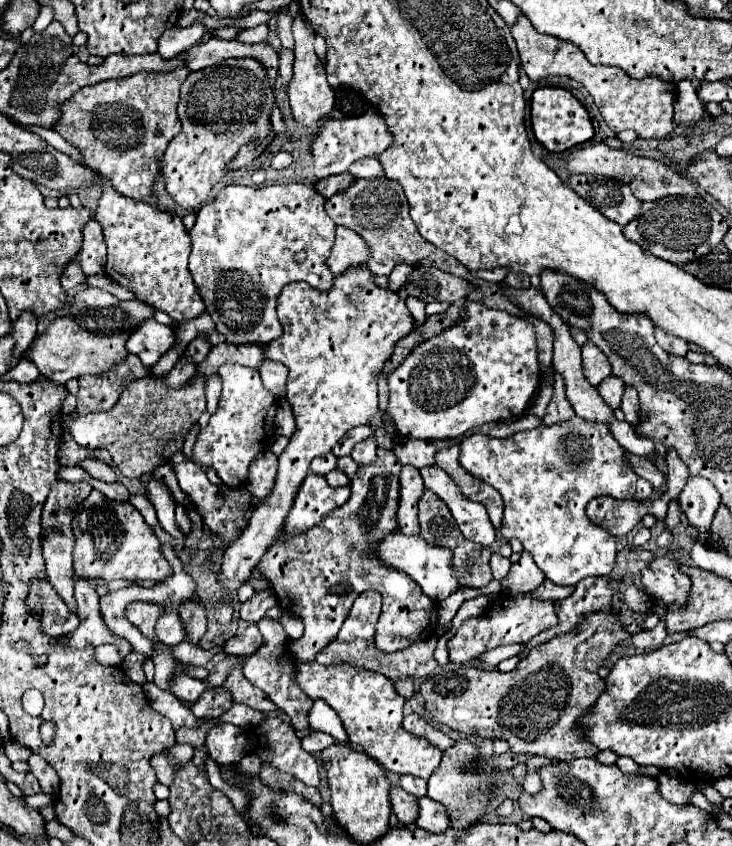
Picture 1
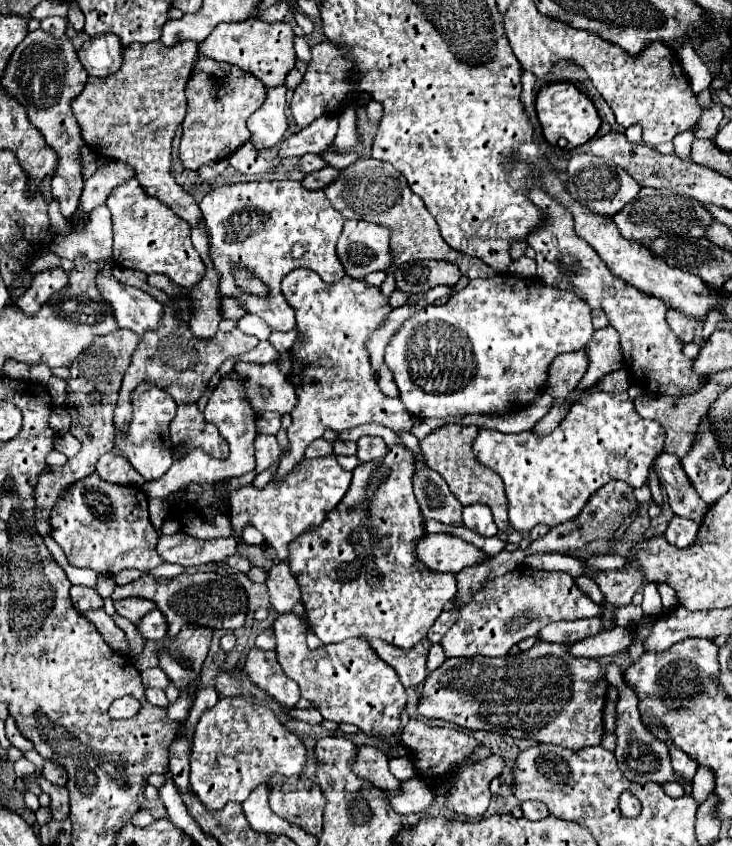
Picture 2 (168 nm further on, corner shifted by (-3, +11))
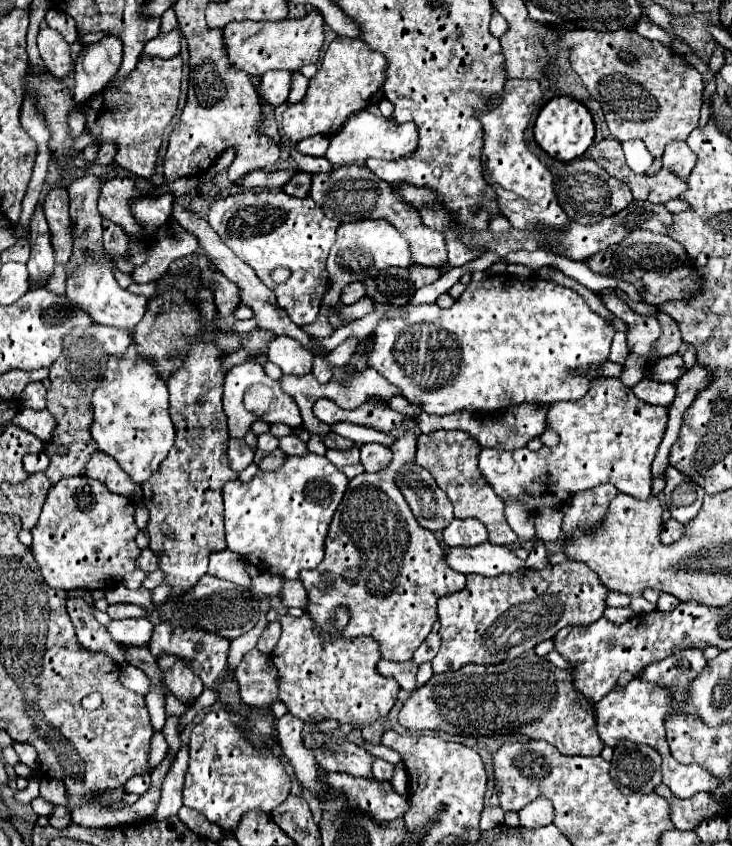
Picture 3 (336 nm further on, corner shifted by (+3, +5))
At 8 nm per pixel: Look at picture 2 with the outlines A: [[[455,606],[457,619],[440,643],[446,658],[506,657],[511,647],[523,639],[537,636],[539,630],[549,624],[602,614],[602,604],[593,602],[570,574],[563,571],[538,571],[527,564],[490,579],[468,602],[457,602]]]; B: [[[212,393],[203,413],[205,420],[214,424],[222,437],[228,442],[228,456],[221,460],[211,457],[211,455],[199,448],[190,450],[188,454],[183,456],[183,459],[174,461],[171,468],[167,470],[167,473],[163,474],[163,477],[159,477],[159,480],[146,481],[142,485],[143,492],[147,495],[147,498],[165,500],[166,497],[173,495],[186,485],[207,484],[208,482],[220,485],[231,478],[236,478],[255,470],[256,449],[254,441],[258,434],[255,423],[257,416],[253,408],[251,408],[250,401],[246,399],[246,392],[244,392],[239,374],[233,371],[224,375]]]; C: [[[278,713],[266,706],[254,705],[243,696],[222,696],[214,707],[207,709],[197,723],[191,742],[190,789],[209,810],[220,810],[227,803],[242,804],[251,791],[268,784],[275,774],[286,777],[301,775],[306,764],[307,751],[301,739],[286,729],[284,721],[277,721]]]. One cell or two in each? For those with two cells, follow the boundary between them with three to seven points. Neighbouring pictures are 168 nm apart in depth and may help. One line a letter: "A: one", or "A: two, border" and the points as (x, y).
A: one
B: one
C: one

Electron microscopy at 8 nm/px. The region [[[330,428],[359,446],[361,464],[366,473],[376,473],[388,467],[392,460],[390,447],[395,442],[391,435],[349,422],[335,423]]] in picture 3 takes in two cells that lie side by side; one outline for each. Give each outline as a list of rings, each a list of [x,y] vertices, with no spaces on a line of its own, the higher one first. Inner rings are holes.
[[[349,422],[335,423],[335,425],[330,426],[330,428],[332,432],[354,441],[358,446],[368,442],[375,442],[390,448],[395,442],[395,438],[385,432],[379,432],[371,427],[354,425]]]
[[[368,442],[359,446],[360,460],[366,473],[376,473],[388,467],[392,460],[391,448],[380,443]]]

